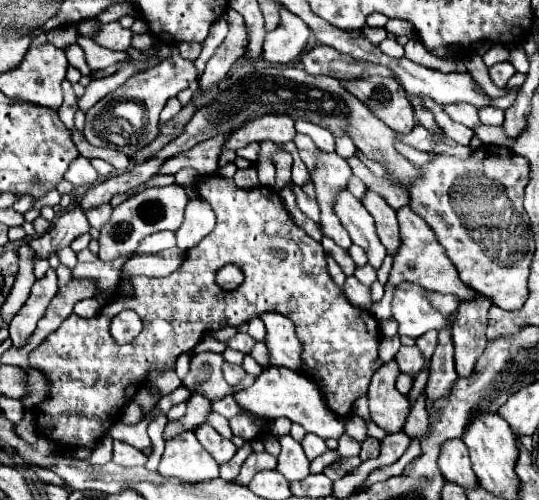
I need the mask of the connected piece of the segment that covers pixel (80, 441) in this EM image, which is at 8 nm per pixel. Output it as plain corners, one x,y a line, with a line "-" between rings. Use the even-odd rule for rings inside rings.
201,176
195,184
195,192
199,198
211,204
217,226
205,236
195,248
187,250
185,262
167,278
149,278
149,276
133,276
129,282
135,290
133,296
121,296
115,302
107,304
95,318
79,318
71,314
55,332
51,332
31,354
29,368
41,370
51,388
47,400
37,406
35,428
39,436
45,436
53,442
61,442
69,448
93,448
101,436
105,436
107,428
117,420
117,414
133,400
139,386
149,378
151,372
175,370
175,360
183,352
191,352
205,334
219,332
223,326
241,326
251,318
263,312
279,312
295,324
297,338
301,340
301,372
313,376
317,386
321,388
327,406
337,416
347,416
353,410
353,402
359,396
367,394
367,386
377,368
383,366
379,358
379,328
373,314
367,310
355,308
347,302
341,288
331,280
325,262
323,246
307,236
283,208
279,194
267,186
255,186
249,190
241,190
235,186
233,178
223,176
-
235,264
243,270
245,280
233,292
225,292
215,284
215,272
225,266
-
121,310
135,310
143,320
141,334
129,344
119,346
111,332
109,320

